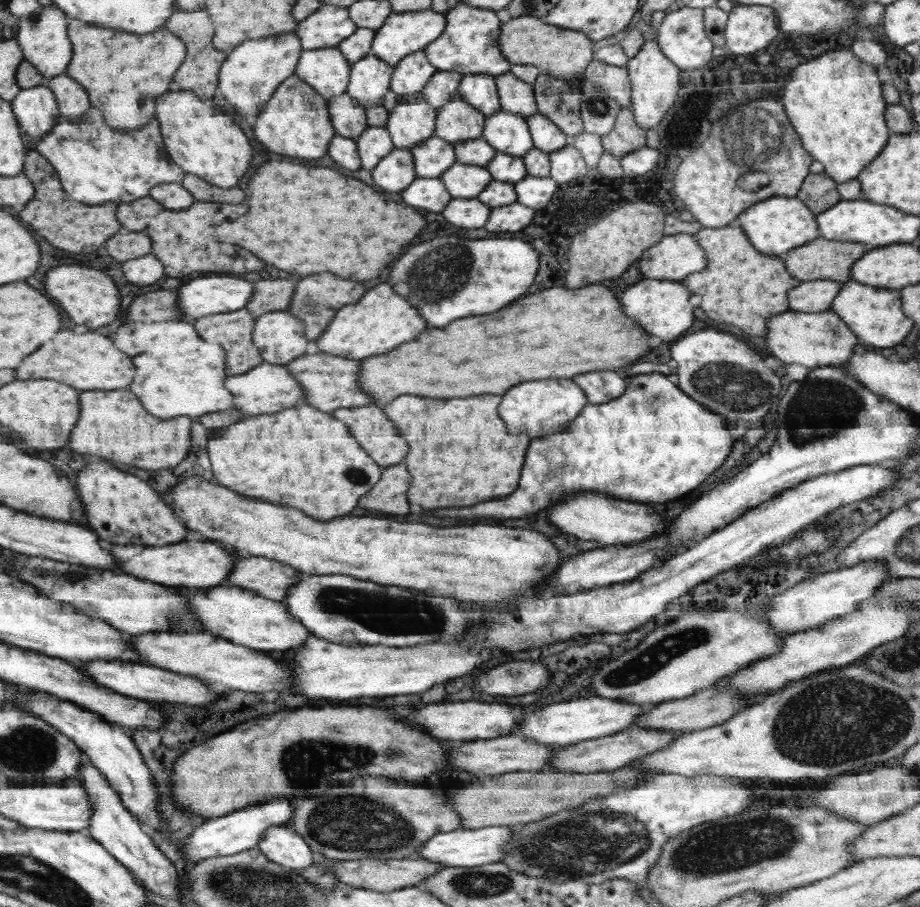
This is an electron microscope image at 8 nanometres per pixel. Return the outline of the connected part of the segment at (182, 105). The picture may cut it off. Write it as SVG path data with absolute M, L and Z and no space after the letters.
M190 90L172 91L158 102L158 122L162 122L161 134L166 134L163 136L166 150L178 166L186 166L192 174L220 188L234 188L246 174L252 160L252 146L230 116L214 110L212 99L200 100Z

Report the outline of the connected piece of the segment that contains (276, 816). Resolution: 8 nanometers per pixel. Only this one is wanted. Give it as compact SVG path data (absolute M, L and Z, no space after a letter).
M274 799L245 806L244 809L235 810L216 820L208 820L200 828L194 829L192 835L188 837L186 845L182 847L182 854L190 862L198 862L212 857L230 856L246 849L254 849L263 834L266 833L267 828L283 826L292 822L296 806L297 803L290 799Z

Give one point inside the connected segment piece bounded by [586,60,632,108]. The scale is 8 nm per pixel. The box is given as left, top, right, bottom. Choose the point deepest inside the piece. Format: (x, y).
(614, 79)

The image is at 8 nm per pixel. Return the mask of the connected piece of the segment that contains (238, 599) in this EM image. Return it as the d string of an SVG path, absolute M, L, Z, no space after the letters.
M223 584L211 588L180 588L187 593L193 613L203 624L206 633L217 634L230 642L265 653L279 653L296 649L310 637L306 628L282 601L266 598L253 590Z

